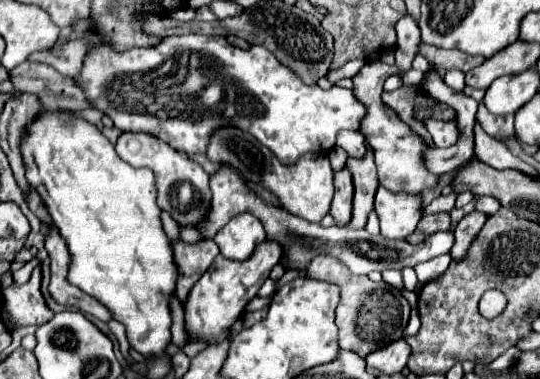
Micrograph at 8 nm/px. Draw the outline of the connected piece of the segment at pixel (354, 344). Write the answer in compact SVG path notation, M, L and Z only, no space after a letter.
M325 255L311 261L311 265L306 270L306 276L335 283L341 289L341 301L337 305L337 319L335 319L339 327L341 349L349 349L365 359L369 353L381 349L381 341L385 347L387 343L403 337L403 331L409 321L409 303L397 287L381 285L381 293L371 293L379 287L377 283L373 283L367 275L351 275L347 267L339 265L339 261Z

